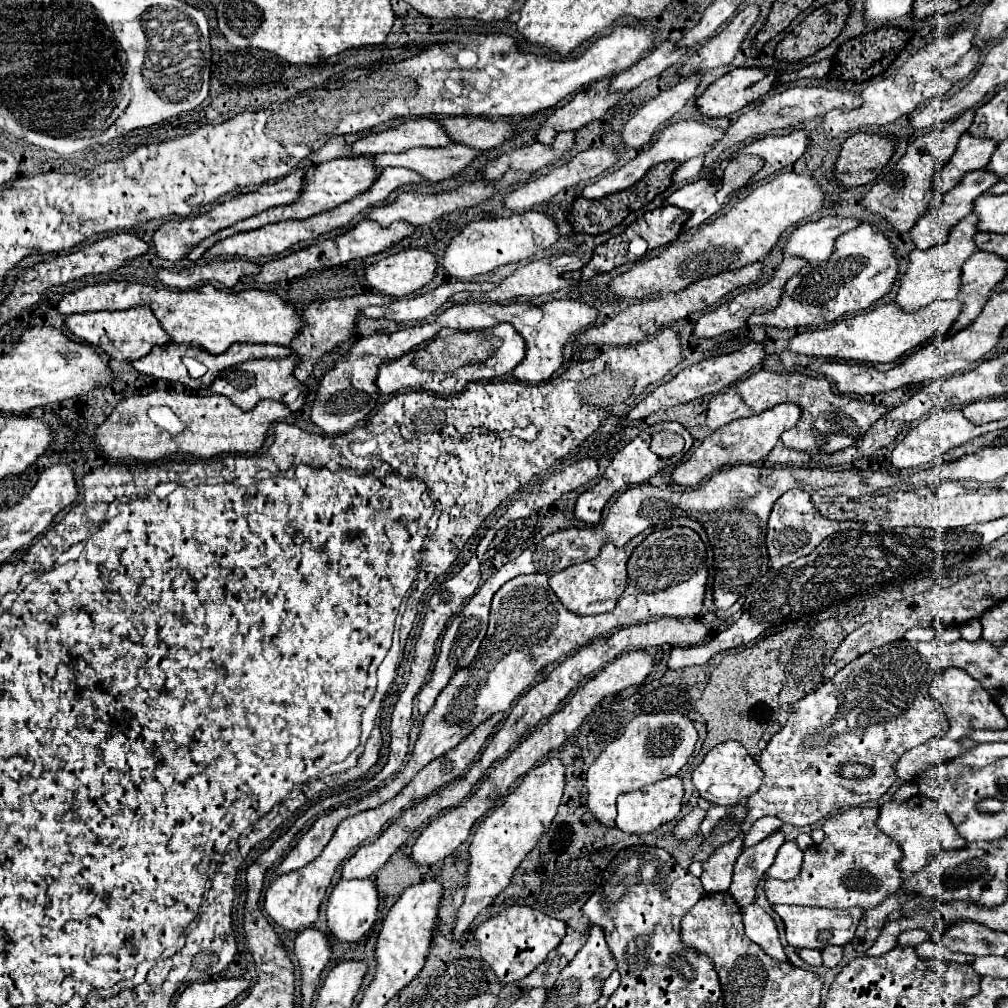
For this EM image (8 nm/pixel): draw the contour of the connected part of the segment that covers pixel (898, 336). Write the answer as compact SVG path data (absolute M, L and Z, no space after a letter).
M959 299L933 301L931 305L925 305L923 309L917 309L917 311L911 311L911 313L903 313L901 309L895 309L893 303L879 305L873 311L847 317L833 327L799 333L789 341L787 349L791 353L827 357L827 359L863 361L863 363L889 363L889 361L897 361L907 351L919 347L931 335L947 333L949 327L953 325L953 321L959 315L959 309L961 309Z

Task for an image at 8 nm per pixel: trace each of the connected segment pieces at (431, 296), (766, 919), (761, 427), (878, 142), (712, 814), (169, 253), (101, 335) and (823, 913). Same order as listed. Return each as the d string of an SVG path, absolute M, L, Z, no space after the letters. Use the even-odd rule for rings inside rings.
M445 281L433 291L427 291L423 295L411 297L411 299L397 299L387 305L373 305L365 307L361 315L369 319L391 319L397 323L403 321L425 321L429 315L433 315L441 305L447 303L447 297L451 297L457 291L483 291L485 283L473 283L473 281Z
M757 903L743 907L743 915L745 915L745 935L753 943L759 943L759 947L767 955L771 955L773 959L785 961L787 957L783 953L779 933L777 933L777 925L775 925L773 917L769 913L765 913Z
M781 403L781 405L775 405L775 407L771 407L759 415L753 415L747 419L737 419L733 423L723 425L721 429L717 429L715 433L705 437L705 441L693 451L691 459L679 463L673 469L673 473L671 473L673 483L677 483L681 487L695 487L705 477L713 475L715 471L719 471L723 467L731 467L737 463L761 463L761 461L765 461L767 455L771 453L771 449L777 445L781 433L791 429L799 421L799 415L801 415L801 411L797 405Z
M855 133L849 137L833 165L833 179L839 187L871 183L893 155L893 139L883 135Z
M712 805L711 809L708 809L705 818L701 822L700 830L704 838L709 837L717 825L725 818L726 808L723 806Z
M297 171L297 173L289 173L285 177L281 177L279 181L269 181L269 183L263 183L259 189L255 191L249 191L249 193L241 193L241 195L235 195L233 199L229 201L223 201L223 203L217 203L211 211L203 213L203 215L197 215L197 217L185 217L185 219L171 219L171 221L165 221L155 233L153 233L153 249L157 253L157 257L161 259L169 259L169 261L179 261L185 257L185 253L189 251L189 247L197 245L199 241L203 241L205 237L209 237L211 233L219 231L219 229L225 229L241 219L247 219L251 215L257 215L269 207L277 207L277 205L285 205L285 203L291 203L291 201L297 201L299 197L299 189L301 189L301 181L303 181L303 171Z
M149 307L127 309L127 311L97 311L97 313L75 313L65 317L65 327L77 337L91 345L101 345L103 351L117 361L135 361L151 351L153 345L169 343L169 335L161 329Z
M775 905L773 911L785 923L787 943L799 949L825 949L827 945L847 945L855 937L855 929L859 927L863 915L861 909L817 909L817 907L799 907L799 905ZM851 915L857 915L857 921Z

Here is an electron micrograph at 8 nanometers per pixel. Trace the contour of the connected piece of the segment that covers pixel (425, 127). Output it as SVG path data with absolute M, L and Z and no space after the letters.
M421 117L421 119L409 119L401 125L387 127L385 131L371 133L363 139L357 139L351 145L351 151L355 155L367 155L367 153L399 153L413 147L445 147L449 145L447 133L437 125L437 121Z

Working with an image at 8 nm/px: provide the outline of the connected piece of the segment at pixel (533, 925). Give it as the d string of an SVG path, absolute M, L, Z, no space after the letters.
M513 905L499 915L483 921L473 935L483 961L497 975L499 983L507 985L527 977L539 963L543 963L549 951L553 951L565 937L565 927L567 925L563 921L553 919L543 911L535 911L527 905Z

